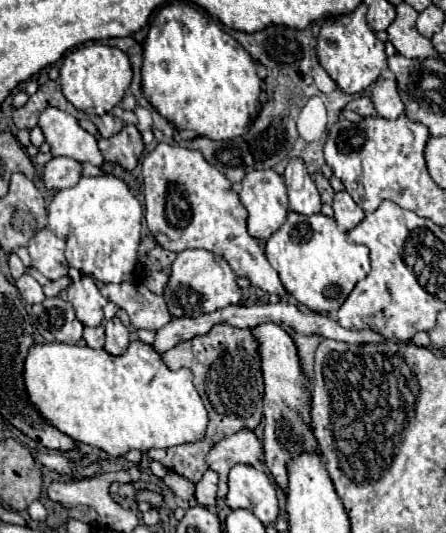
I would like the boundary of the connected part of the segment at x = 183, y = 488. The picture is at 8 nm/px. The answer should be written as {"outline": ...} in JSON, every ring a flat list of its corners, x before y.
{"outline":[[168,471,168,475,164,477,164,483,182,499,186,501,192,501,194,499,194,483,188,481,186,477,174,473,174,471]]}

